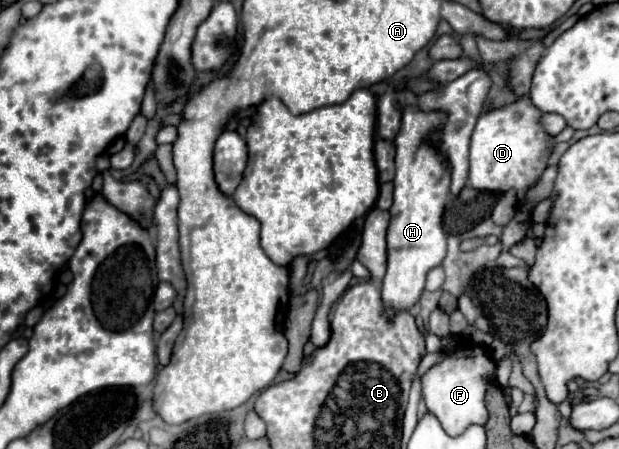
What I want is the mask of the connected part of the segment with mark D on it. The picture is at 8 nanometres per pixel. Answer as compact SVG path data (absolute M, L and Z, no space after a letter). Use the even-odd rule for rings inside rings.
M529 96L499 110L481 114L471 136L471 168L467 184L491 192L507 192L509 188L515 188L519 204L523 204L523 192L539 180L553 148L553 136L539 126L539 116L541 112L531 104Z

